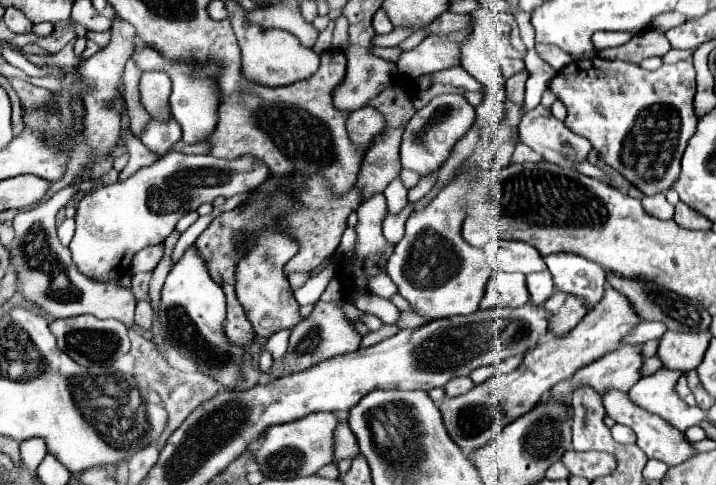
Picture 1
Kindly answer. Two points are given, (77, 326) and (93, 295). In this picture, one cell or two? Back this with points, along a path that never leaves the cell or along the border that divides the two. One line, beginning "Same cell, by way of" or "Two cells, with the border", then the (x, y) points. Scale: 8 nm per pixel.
Two cells, with the border (49, 319), (64, 319), (91, 314), (104, 320), (116, 319), (128, 328)

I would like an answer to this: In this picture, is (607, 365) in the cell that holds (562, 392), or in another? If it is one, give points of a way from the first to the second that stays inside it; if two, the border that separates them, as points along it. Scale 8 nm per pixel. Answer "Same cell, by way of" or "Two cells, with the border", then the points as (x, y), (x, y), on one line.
Same cell, by way of (584, 375)

